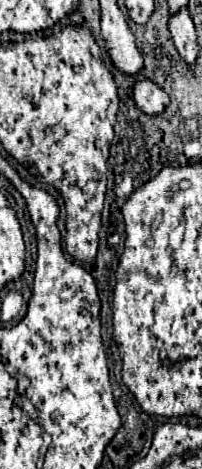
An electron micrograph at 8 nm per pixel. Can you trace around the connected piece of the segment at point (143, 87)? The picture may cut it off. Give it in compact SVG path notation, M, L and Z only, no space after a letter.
M136 79L134 81L134 101L140 111L148 115L156 115L164 111L164 107L170 103L170 97L152 79Z

